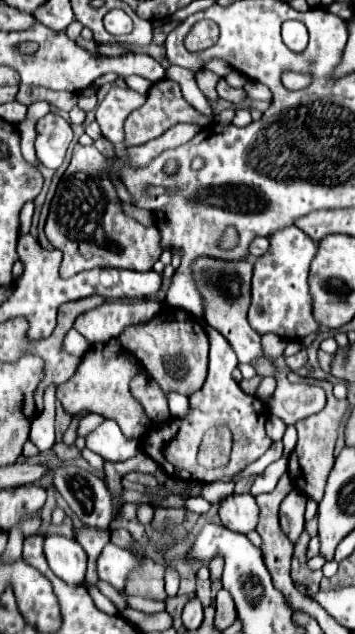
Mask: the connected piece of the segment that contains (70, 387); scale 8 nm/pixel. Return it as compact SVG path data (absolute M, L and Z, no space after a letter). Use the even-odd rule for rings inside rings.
M103 344L91 346L91 350L83 356L75 376L57 388L57 398L69 416L79 416L79 412L87 410L87 412L101 414L103 418L115 420L121 428L125 400L129 398L129 382L137 374L139 368L137 364L131 362L133 358L131 352L119 352L109 362L105 362L101 350L103 350Z

